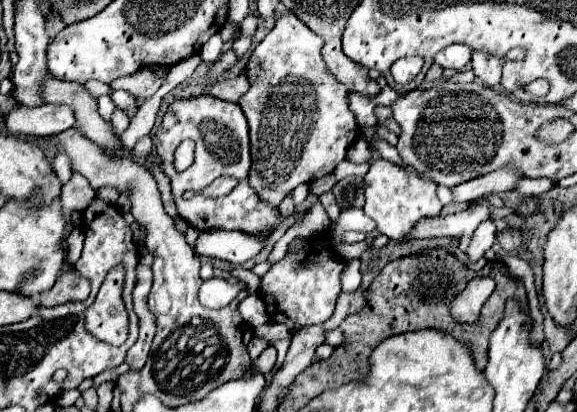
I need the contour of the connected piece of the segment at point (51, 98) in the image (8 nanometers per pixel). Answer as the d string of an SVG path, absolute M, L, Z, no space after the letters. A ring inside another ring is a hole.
M48 75L48 85L44 85L44 101L46 103L64 103L74 109L78 127L82 133L94 141L96 145L104 147L106 151L112 153L112 149L118 145L118 139L96 109L96 99L88 95L88 91L82 89L82 85L68 83L68 81L56 81L54 77Z

